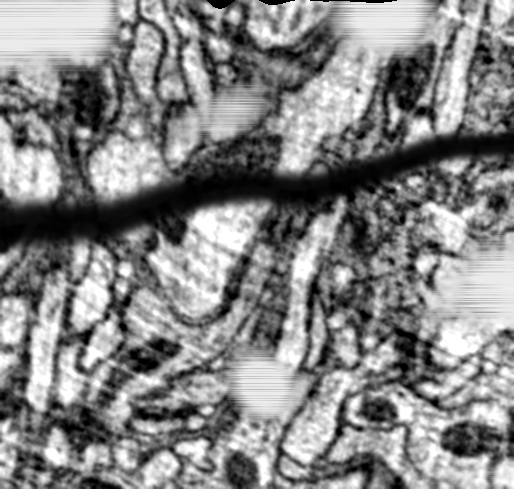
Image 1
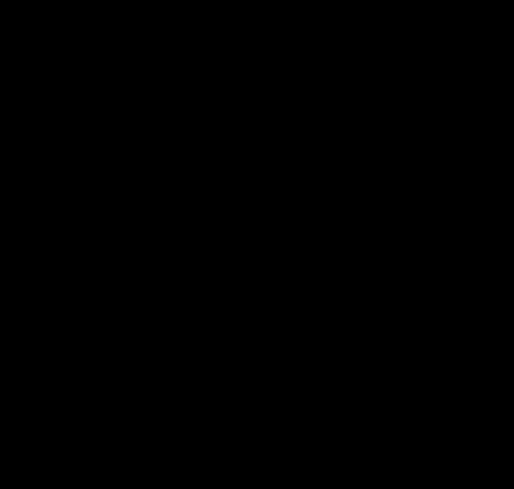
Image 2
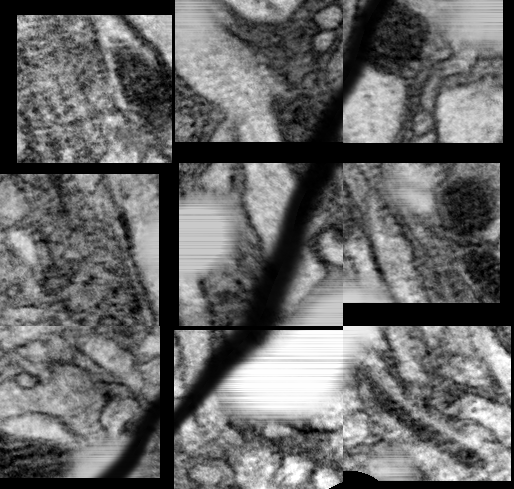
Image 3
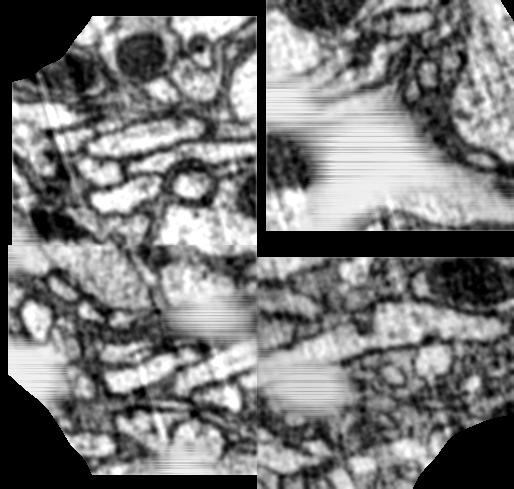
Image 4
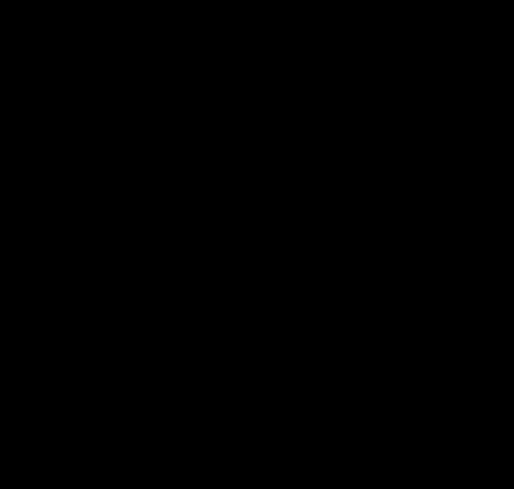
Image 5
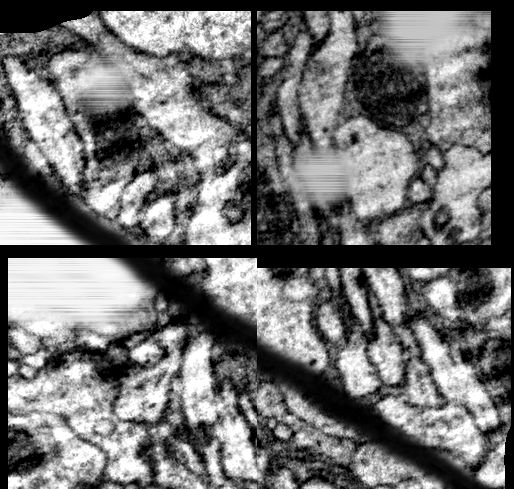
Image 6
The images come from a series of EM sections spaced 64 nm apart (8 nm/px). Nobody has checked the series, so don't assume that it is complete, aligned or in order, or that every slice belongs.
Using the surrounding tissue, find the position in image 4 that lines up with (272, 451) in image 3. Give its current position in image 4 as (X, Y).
(67, 320)

